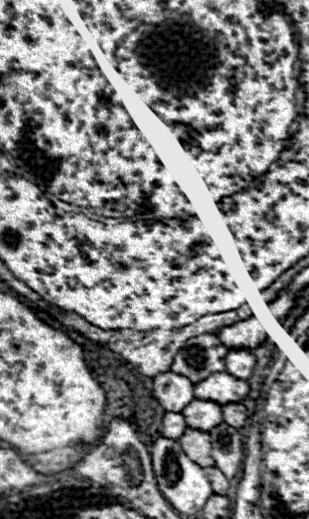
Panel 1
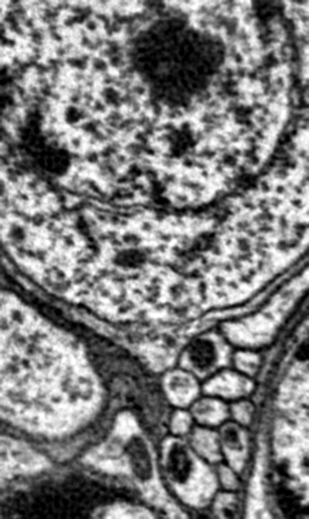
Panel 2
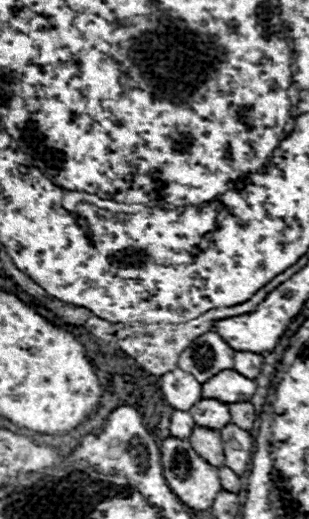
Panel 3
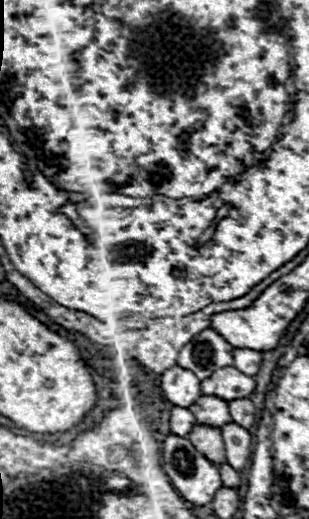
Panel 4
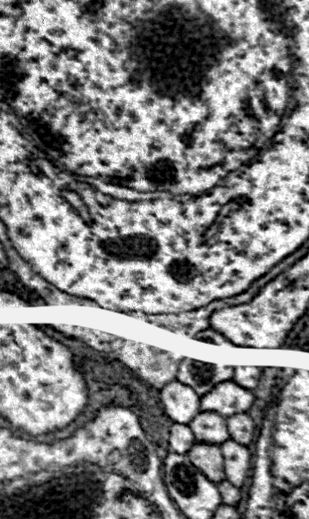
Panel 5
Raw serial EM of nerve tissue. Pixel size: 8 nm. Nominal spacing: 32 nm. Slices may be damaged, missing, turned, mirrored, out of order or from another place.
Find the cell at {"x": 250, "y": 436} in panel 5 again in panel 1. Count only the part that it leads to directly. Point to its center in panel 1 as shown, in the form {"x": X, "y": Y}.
{"x": 236, "y": 415}

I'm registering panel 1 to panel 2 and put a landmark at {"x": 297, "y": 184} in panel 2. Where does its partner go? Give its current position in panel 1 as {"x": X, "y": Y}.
{"x": 302, "y": 180}

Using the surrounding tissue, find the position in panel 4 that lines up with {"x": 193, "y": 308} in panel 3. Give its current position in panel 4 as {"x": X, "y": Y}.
{"x": 192, "y": 303}

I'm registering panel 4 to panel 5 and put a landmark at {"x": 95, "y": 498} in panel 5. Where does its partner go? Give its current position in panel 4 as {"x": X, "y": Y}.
{"x": 98, "y": 495}

